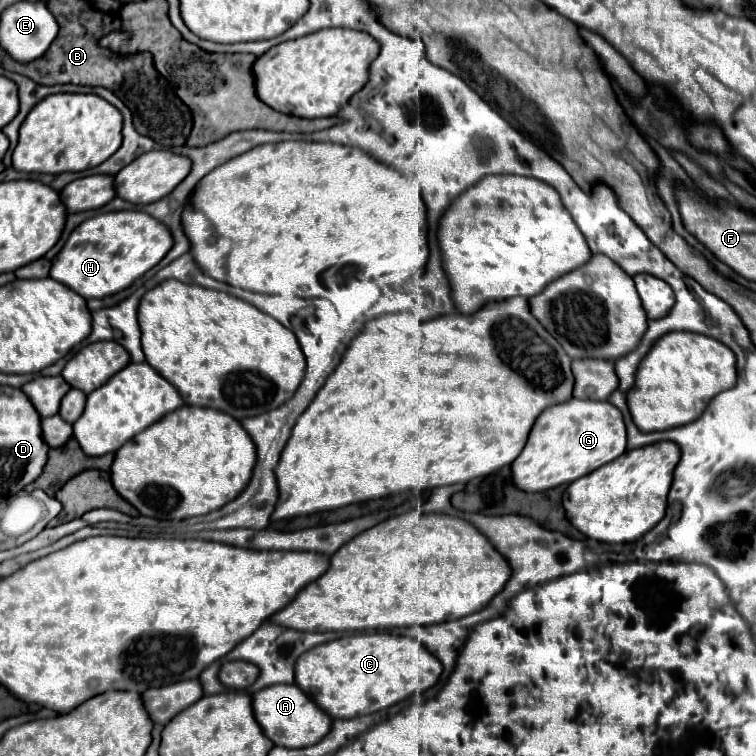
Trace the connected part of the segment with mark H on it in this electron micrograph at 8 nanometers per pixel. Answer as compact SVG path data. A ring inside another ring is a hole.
M140 210L98 214L82 222L52 260L50 276L78 292L82 298L104 298L128 288L136 278L154 268L174 246L170 228Z

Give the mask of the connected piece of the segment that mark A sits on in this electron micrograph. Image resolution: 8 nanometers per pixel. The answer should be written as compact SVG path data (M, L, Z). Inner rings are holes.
M274 684L254 694L254 716L262 726L264 734L274 742L286 748L302 748L314 746L320 742L332 728L332 718L318 708L296 684ZM276 730L282 734L278 736Z

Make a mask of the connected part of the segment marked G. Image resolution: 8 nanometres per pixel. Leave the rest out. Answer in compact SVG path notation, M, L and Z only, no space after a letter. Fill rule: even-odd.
M572 398L546 408L538 416L522 454L512 464L512 478L514 484L526 492L544 492L560 484L570 484L616 460L624 452L626 426L622 412L606 400Z

